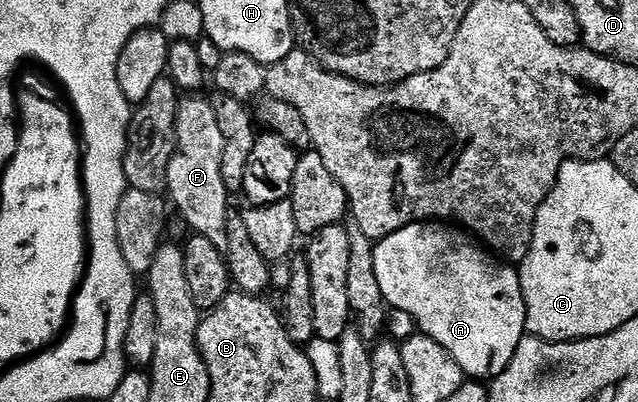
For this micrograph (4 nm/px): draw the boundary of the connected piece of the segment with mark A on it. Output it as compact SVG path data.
M438 220L433 222L413 222L411 226L400 228L400 232L392 232L392 236L382 238L376 243L374 255L376 256L376 280L380 284L380 292L384 292L384 300L387 307L400 312L408 312L408 316L412 316L412 320L416 320L419 331L427 334L432 340L436 340L436 344L440 344L440 348L444 348L444 352L448 352L448 356L452 356L452 360L456 360L456 364L460 364L463 375L467 379L493 380L500 376L500 372L504 372L504 368L508 368L508 364L512 360L520 340L527 337L526 305L524 304L524 292L522 291L522 275L513 265L499 260L489 249L479 245L467 231L457 225L443 224Z

